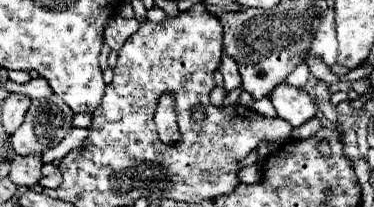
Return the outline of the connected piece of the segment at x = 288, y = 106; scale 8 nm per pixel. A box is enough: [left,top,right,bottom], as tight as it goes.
[270,83,318,127]

